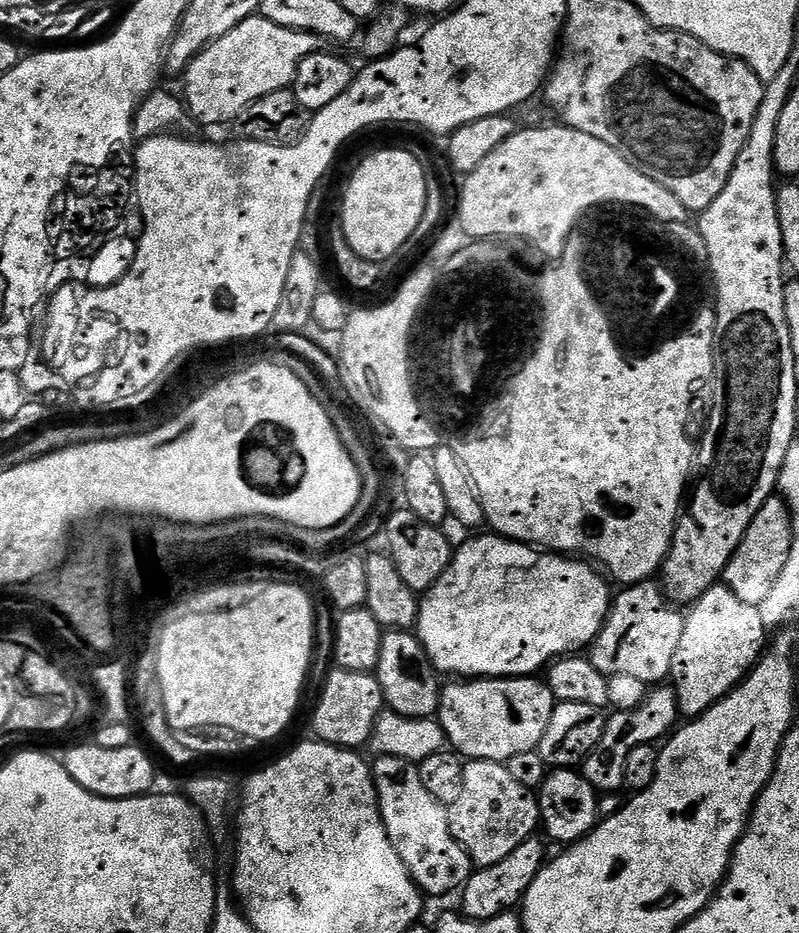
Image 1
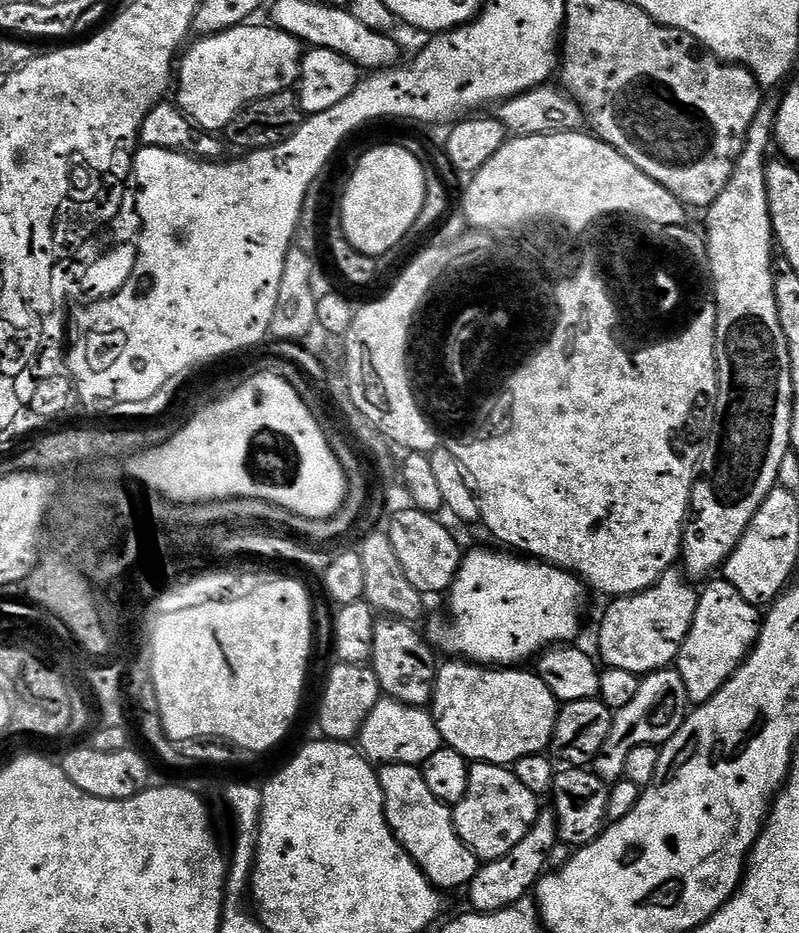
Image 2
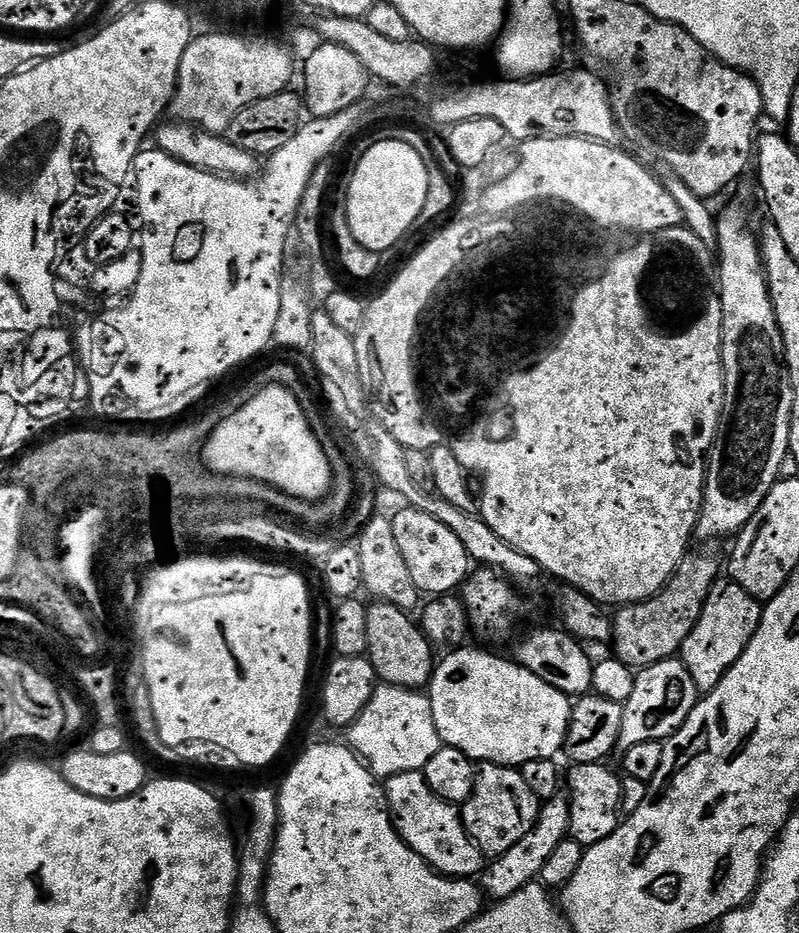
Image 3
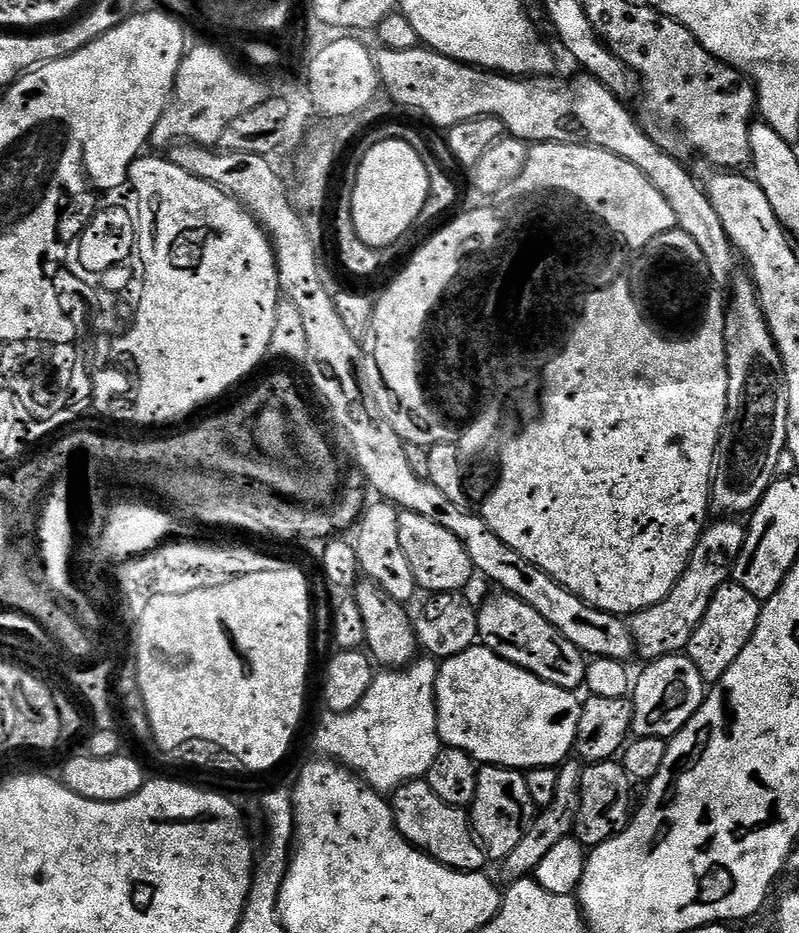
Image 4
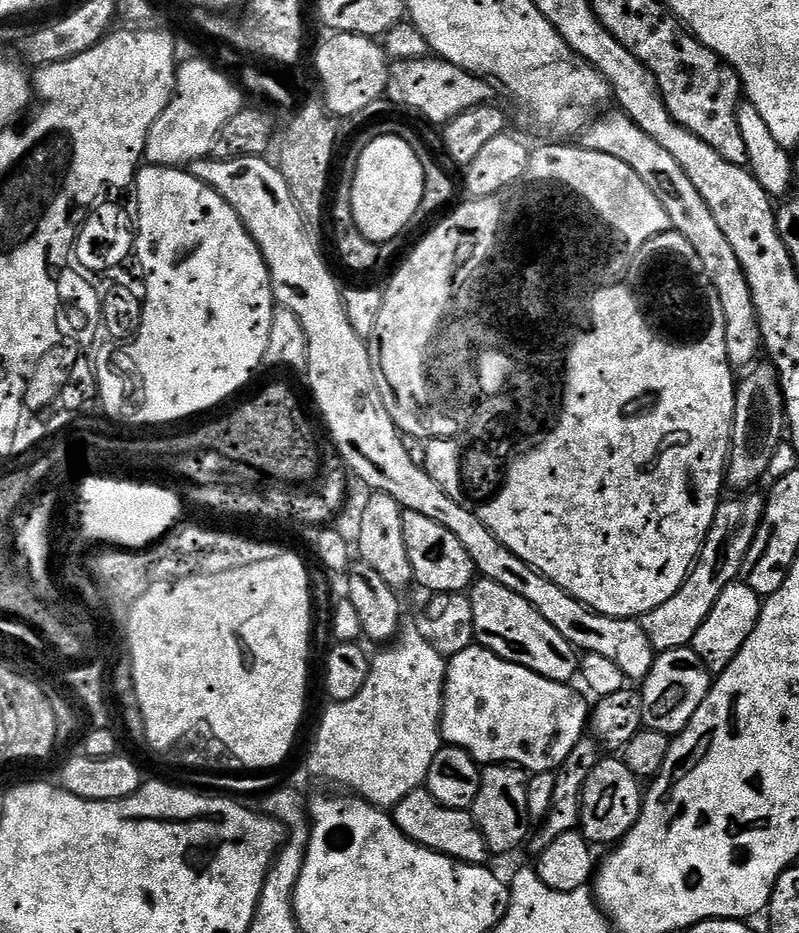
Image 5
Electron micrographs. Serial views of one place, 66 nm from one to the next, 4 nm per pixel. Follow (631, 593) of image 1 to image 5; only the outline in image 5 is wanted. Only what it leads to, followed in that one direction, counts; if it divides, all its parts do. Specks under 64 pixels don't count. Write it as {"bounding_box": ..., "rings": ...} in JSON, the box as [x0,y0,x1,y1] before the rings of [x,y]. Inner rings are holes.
{"bounding_box":[642,490,766,653],"rings":[[[748,490],[743,494],[733,495],[736,496],[733,500],[721,499],[708,537],[704,540],[700,555],[696,557],[696,564],[686,582],[682,582],[674,598],[666,598],[662,606],[650,610],[642,617],[646,638],[650,638],[657,653],[689,647],[694,634],[698,634],[702,622],[706,622],[710,615],[710,610],[714,610],[714,602],[718,602],[722,590],[726,590],[726,586],[730,586],[743,573],[744,559],[750,546],[754,546],[754,538],[764,517],[766,500],[758,493],[756,490]]]}

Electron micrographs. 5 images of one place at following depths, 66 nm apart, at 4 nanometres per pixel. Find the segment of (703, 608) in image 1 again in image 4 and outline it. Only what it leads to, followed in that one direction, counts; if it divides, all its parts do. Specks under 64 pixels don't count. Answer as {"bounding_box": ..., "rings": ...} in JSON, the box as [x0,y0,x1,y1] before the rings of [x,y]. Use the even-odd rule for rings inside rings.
{"bounding_box":[686,582,762,686],"rings":[[[729,582],[718,586],[718,594],[710,598],[710,606],[706,606],[706,614],[694,630],[694,634],[688,643],[686,654],[698,666],[698,674],[702,674],[705,685],[711,686],[734,666],[734,658],[746,650],[754,630],[758,626],[758,618],[762,602],[750,594],[750,590],[745,590],[743,586],[738,586],[735,582]]]}

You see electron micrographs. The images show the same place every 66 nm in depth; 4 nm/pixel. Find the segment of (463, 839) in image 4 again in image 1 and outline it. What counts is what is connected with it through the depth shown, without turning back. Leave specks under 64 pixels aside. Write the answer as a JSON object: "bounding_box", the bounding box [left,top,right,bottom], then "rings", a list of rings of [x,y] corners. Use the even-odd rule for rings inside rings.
{"bounding_box":[371,756,474,897],"rings":[[[393,756],[375,757],[371,765],[372,780],[380,799],[380,817],[386,826],[386,834],[398,850],[412,881],[425,897],[444,896],[447,892],[463,889],[472,877],[474,865],[466,850],[450,834],[448,809],[438,798],[433,798],[422,786],[420,769],[406,758]]]}

